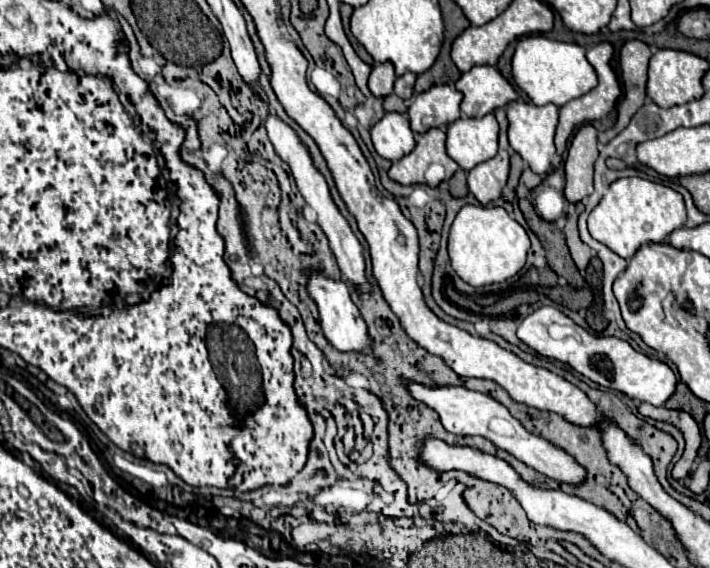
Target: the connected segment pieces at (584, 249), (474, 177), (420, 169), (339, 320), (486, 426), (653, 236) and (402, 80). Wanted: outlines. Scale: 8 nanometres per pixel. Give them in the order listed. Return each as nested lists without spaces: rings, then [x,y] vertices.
[[[580,210],[568,214],[568,222],[566,222],[566,228],[564,228],[564,236],[566,236],[566,244],[570,248],[572,260],[576,262],[578,270],[584,272],[586,266],[588,266],[588,262],[590,262],[590,248],[578,236],[578,214],[580,214]]]
[[[498,108],[494,110],[498,124],[500,124],[500,140],[498,140],[498,154],[478,166],[474,166],[468,172],[468,188],[474,194],[474,198],[486,206],[488,202],[500,198],[500,192],[506,184],[508,178],[508,138],[506,138],[506,128],[508,128],[508,120],[506,120],[506,110]]]
[[[430,128],[416,140],[416,148],[392,164],[388,176],[398,184],[422,184],[424,172],[432,162],[440,162],[446,168],[446,180],[458,170],[458,164],[446,154],[446,134],[442,128]]]
[[[322,266],[304,268],[302,274],[308,278],[308,294],[320,310],[320,322],[322,322],[322,330],[324,330],[324,336],[328,338],[328,342],[334,348],[338,348],[340,352],[348,352],[348,350],[366,352],[366,348],[370,346],[368,328],[366,328],[366,322],[360,316],[356,304],[350,298],[350,290],[348,290],[346,282],[328,276]]]
[[[406,380],[406,390],[410,390],[412,398],[416,398],[418,402],[436,410],[442,420],[442,426],[448,432],[460,434],[460,436],[484,436],[490,442],[494,442],[498,448],[510,452],[512,456],[516,456],[530,468],[538,470],[540,474],[544,474],[556,482],[564,482],[570,486],[582,486],[582,478],[586,478],[586,470],[582,470],[582,466],[578,466],[578,462],[574,458],[570,458],[570,454],[566,454],[562,448],[550,444],[542,436],[528,432],[508,412],[508,408],[502,406],[500,402],[496,402],[494,398],[490,398],[482,392],[468,390],[466,386],[434,386],[434,384],[428,386],[428,384],[414,382],[414,380]]]
[[[640,176],[620,178],[610,184],[604,198],[588,216],[590,234],[618,256],[630,260],[640,244],[664,242],[664,238],[686,224],[686,206],[680,192]]]
[[[402,74],[402,76],[398,76],[396,82],[394,82],[394,94],[400,96],[402,100],[410,100],[414,82],[416,82],[416,74]]]

